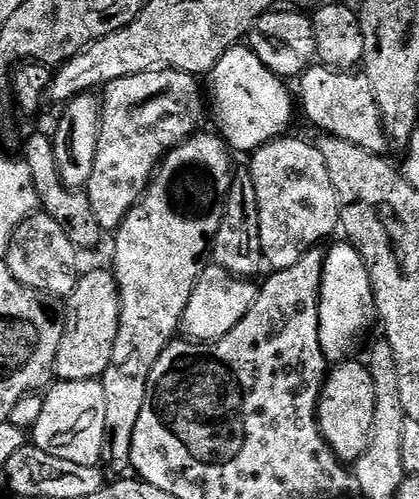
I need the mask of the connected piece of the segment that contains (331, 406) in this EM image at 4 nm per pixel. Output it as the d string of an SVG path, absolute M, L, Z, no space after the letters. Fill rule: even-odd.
M346 360L332 365L323 379L323 390L319 393L317 413L319 431L336 459L343 464L354 463L367 449L373 428L373 376L369 376L362 361Z

